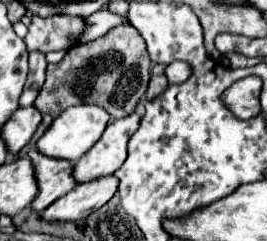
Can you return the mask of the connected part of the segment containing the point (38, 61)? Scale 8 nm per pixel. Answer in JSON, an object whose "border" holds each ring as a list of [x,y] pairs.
{"border":[[[29,52],[29,76],[27,76],[21,100],[19,100],[21,106],[31,106],[35,102],[35,98],[45,82],[45,66],[47,66],[45,54]]]}

